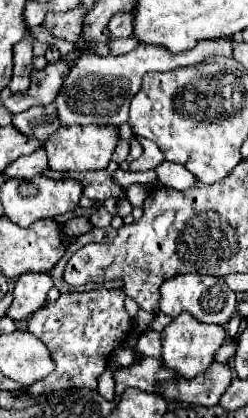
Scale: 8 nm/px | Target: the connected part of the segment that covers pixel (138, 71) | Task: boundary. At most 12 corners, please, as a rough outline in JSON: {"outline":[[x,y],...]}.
{"outline":[[232,39],[186,55],[138,45],[82,55],[56,97],[62,125],[122,125],[150,71],[230,57]]}

